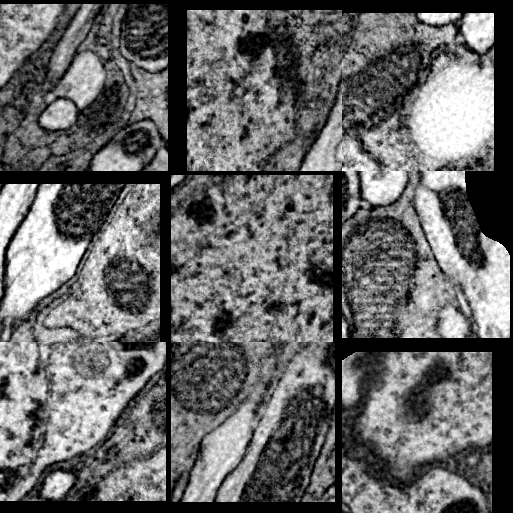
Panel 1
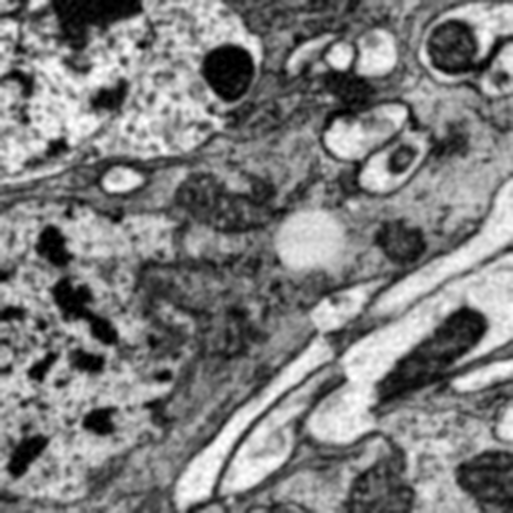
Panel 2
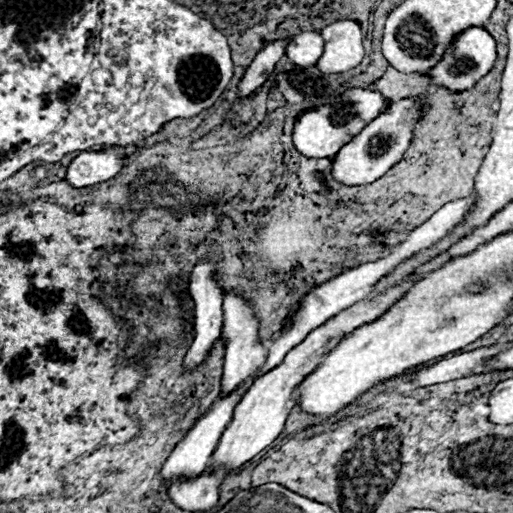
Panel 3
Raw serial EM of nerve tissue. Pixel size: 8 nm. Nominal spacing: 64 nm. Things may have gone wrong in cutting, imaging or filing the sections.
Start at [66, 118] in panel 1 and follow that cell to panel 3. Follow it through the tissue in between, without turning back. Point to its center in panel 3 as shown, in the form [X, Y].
[305, 50]

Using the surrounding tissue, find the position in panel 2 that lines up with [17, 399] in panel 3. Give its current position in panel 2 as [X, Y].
[41, 399]

